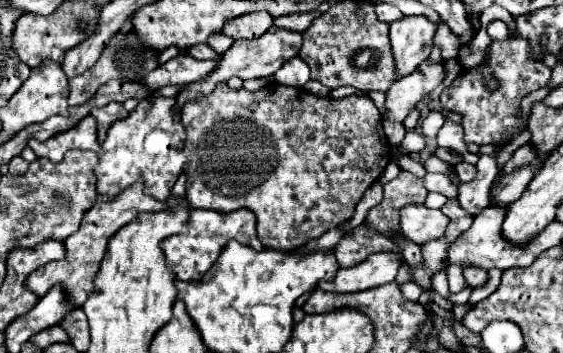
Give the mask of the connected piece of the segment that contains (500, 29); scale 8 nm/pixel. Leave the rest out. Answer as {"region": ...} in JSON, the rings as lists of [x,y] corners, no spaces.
{"region":[[[492,21],[492,23],[488,25],[488,35],[490,35],[490,39],[506,39],[506,37],[510,37],[510,31],[508,31],[506,23],[502,23],[502,21]]]}

